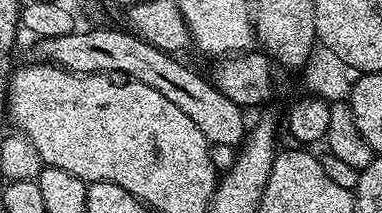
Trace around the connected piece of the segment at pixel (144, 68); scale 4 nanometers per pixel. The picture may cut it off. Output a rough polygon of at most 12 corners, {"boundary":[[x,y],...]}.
{"boundary":[[121,28],[45,38],[66,72],[152,86],[210,145],[240,145],[246,113],[176,55]]}

